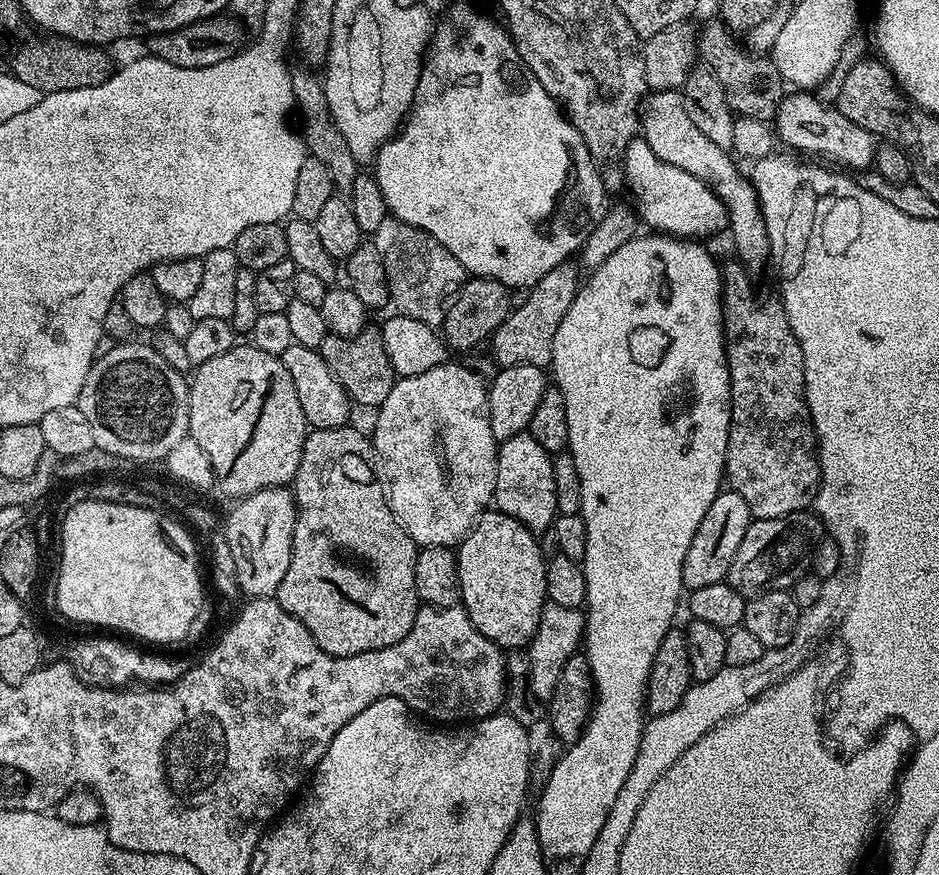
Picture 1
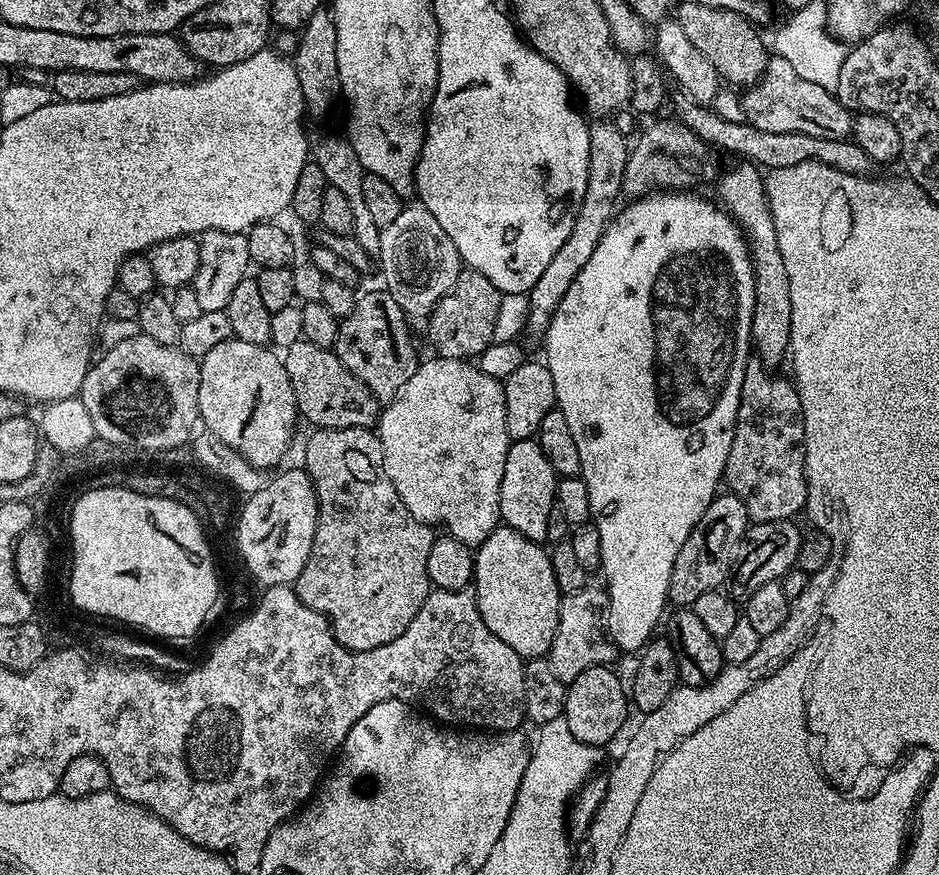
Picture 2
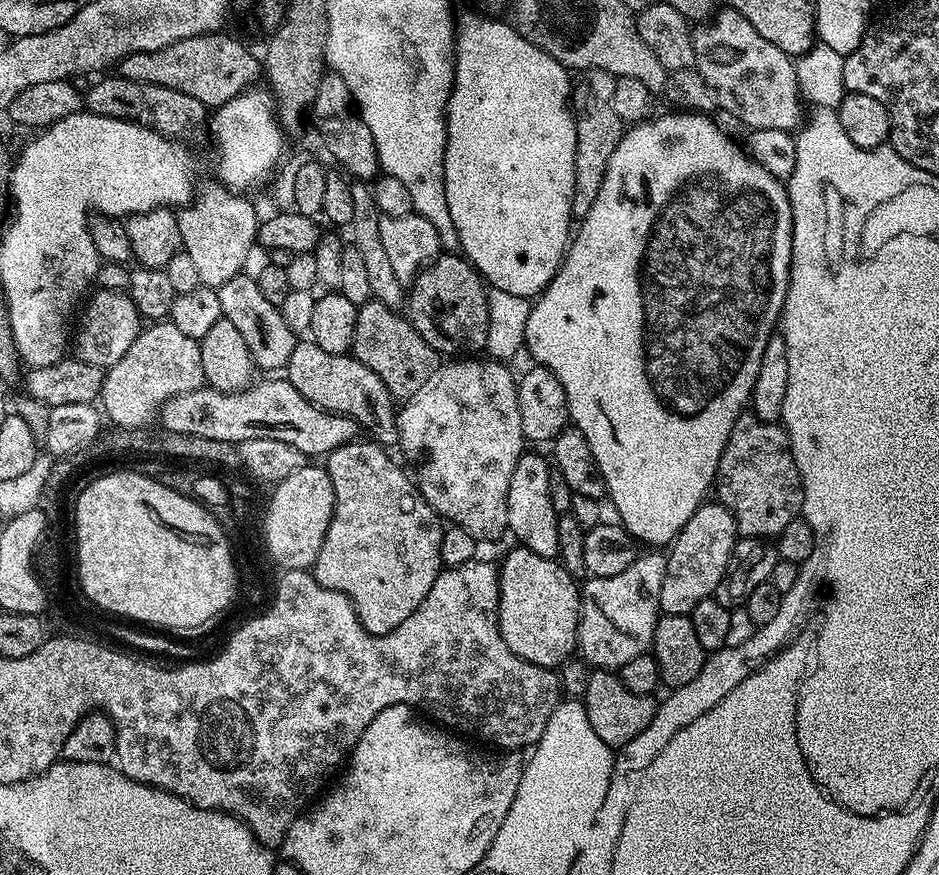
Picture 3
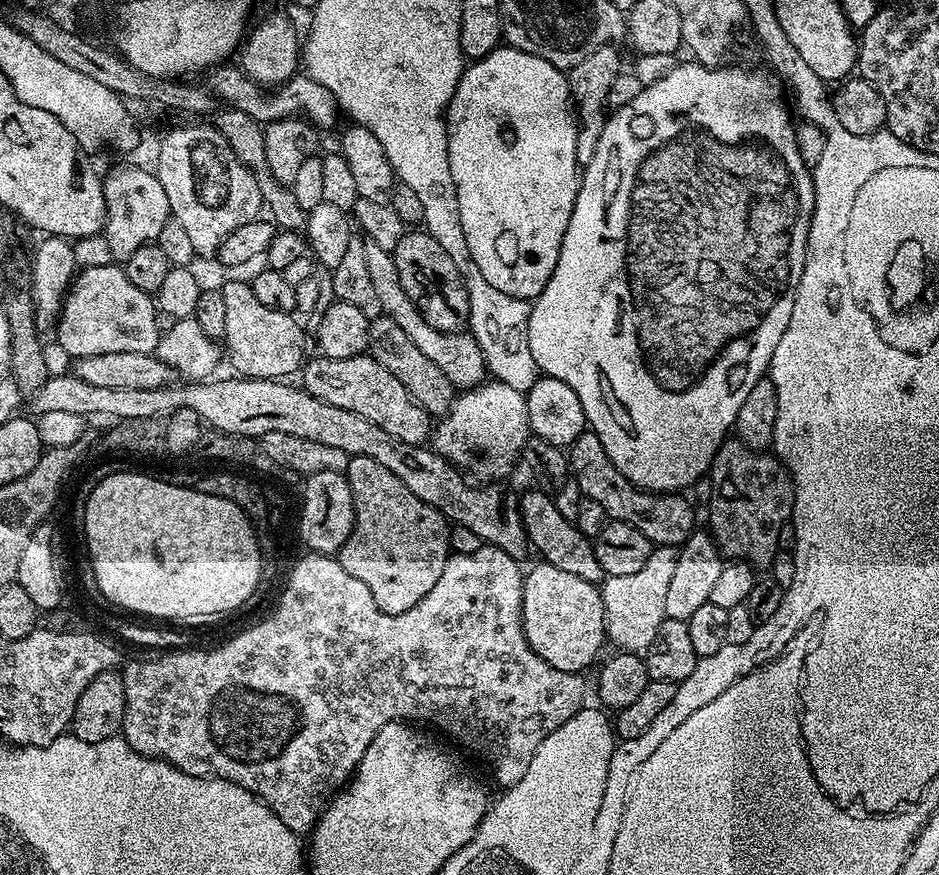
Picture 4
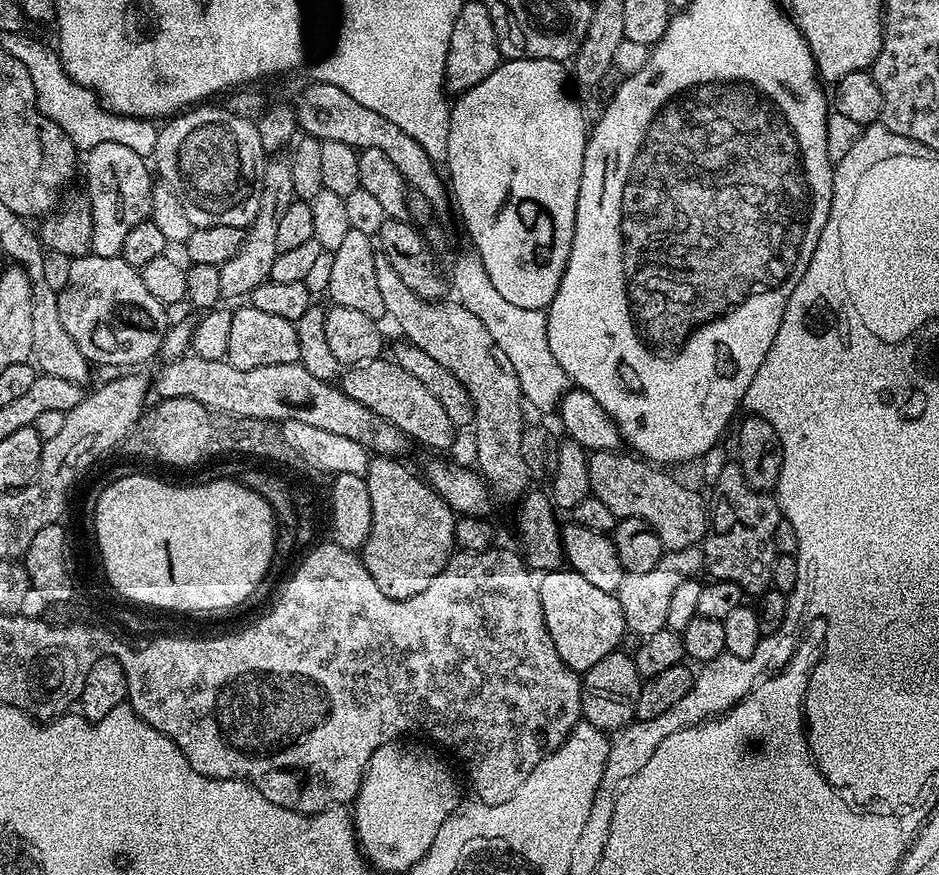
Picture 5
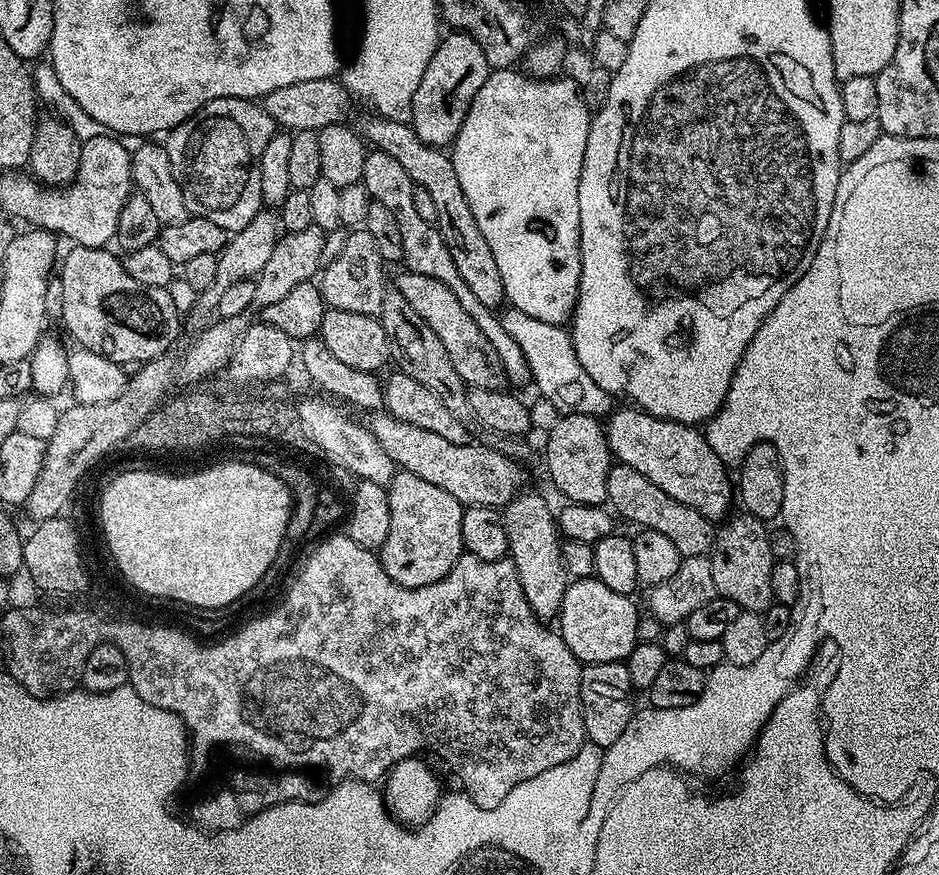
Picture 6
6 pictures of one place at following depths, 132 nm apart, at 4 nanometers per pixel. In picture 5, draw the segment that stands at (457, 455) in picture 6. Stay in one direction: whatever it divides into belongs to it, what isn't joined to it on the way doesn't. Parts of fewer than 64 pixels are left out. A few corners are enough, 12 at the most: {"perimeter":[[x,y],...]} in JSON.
{"perimeter":[[185,354],[152,382],[240,417],[307,422],[378,456],[408,435],[299,362]]}

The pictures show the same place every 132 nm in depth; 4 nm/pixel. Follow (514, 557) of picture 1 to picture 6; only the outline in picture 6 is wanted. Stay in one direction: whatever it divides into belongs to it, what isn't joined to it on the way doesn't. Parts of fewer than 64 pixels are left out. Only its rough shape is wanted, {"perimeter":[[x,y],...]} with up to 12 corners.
{"perimeter":[[572,580],[558,617],[581,665],[627,661],[641,618],[632,596]]}

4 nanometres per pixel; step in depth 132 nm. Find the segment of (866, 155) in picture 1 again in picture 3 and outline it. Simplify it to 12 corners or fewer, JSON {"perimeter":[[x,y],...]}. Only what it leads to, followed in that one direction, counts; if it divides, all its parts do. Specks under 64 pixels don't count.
{"perimeter":[[721,7],[692,28],[715,103],[748,128],[795,133],[793,57]]}

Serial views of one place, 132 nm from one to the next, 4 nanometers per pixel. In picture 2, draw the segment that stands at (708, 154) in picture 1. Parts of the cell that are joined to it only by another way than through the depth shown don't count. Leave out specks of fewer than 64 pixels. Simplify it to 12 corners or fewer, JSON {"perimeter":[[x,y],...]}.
{"perimeter":[[761,171],[717,179],[754,270],[752,348],[767,368],[792,343],[790,278]]}

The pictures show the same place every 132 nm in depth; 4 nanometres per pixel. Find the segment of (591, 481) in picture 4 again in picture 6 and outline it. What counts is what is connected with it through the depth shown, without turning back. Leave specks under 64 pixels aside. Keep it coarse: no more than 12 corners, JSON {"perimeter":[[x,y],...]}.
{"perimeter":[[613,463],[607,503],[658,530],[681,557],[708,556],[713,521],[646,474]]}

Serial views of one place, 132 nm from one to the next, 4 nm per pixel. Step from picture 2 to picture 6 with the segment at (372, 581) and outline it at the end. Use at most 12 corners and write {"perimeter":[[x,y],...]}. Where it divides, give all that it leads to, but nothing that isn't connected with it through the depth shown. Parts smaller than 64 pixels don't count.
{"perimeter":[[397,471],[380,564],[430,586],[464,552],[458,498]]}

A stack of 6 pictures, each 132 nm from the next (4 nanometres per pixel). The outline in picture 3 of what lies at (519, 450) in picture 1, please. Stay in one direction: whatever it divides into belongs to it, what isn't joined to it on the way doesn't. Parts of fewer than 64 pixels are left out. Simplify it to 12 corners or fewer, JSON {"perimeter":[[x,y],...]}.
{"perimeter":[[525,451],[510,474],[507,531],[554,560],[550,464]]}

